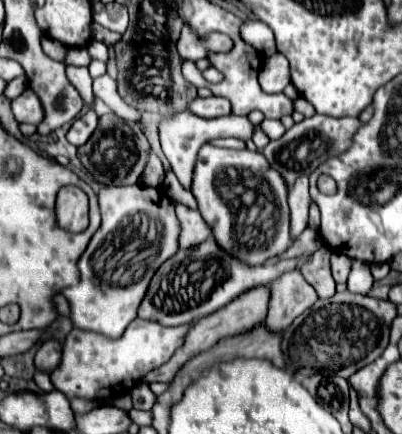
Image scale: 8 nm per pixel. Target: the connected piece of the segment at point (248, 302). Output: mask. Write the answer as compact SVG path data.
M253 287L253 289L245 291L245 293L241 293L237 299L233 299L233 301L231 301L229 305L225 305L223 309L219 309L219 311L207 315L207 317L201 317L199 321L195 321L193 329L187 333L185 345L183 345L165 365L161 365L157 371L151 371L151 373L145 377L145 381L147 381L147 383L153 383L153 381L169 381L169 379L175 377L175 373L177 373L193 355L211 349L213 345L217 345L217 343L219 343L221 339L225 339L225 337L235 337L235 335L241 335L241 333L251 331L253 327L261 325L261 323L265 321L265 317L267 317L269 299L271 299L269 287Z

